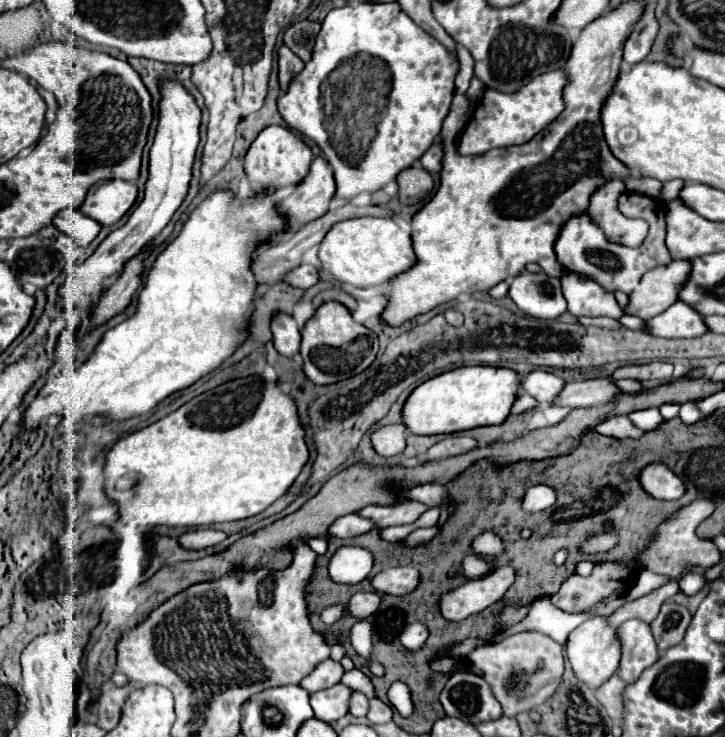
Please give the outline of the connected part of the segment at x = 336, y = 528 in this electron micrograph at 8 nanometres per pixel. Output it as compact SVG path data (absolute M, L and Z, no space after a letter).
M346 514L342 518L338 518L332 528L330 528L330 536L338 536L338 538L350 538L350 536L358 536L364 534L368 530L374 528L372 518L364 518L360 514Z

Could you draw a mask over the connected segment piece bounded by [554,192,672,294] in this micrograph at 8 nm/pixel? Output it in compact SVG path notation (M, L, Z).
M624 192L618 198L618 210L626 216L626 218L642 218L650 224L650 232L644 238L644 242L638 248L628 248L616 242L610 242L604 232L592 224L592 220L588 218L588 214L580 214L576 218L570 218L564 224L564 232L560 232L556 244L554 244L554 252L560 260L560 264L568 270L568 272L576 272L582 276L588 276L590 280L596 280L606 292L624 292L624 294L632 294L632 290L636 288L636 284L640 282L642 274L646 274L652 268L670 264L672 258L668 256L668 248L664 244L664 236L666 236L666 208L662 200L652 200L650 196L640 196L634 192Z

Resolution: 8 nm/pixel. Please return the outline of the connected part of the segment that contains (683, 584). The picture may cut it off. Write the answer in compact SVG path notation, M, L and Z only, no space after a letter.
M686 572L678 584L680 584L680 590L684 590L684 594L696 594L704 584L704 578L696 572Z

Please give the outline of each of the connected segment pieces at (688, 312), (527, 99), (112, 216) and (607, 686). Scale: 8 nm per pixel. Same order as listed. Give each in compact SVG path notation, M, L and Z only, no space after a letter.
M674 302L666 312L648 320L648 332L662 338L692 338L700 336L708 330L700 312L696 312L690 304Z
M564 70L546 72L542 76L536 76L530 84L520 88L514 94L502 94L496 90L486 90L482 100L478 102L470 122L466 124L458 152L462 156L468 154L484 154L492 148L502 148L510 144L524 144L532 136L536 136L542 128L546 128L562 110L562 88L568 84Z
M108 180L88 190L80 212L94 218L102 226L112 226L130 210L130 206L136 202L136 196L136 184L126 180Z
M616 674L596 690L596 698L602 702L602 706L606 708L608 716L612 720L622 718L622 710L620 710L622 708L622 690L624 690L624 682Z

